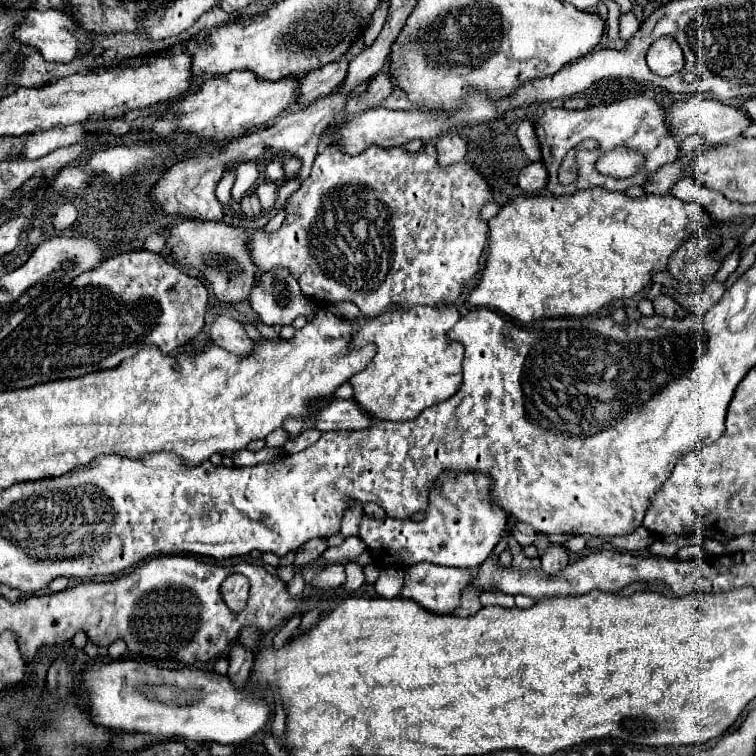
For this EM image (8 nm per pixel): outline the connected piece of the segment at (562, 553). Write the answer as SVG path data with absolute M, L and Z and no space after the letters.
M552 543L552 547L540 559L542 559L542 573L548 573L550 577L556 577L556 573L564 569L564 565L568 565L566 549L562 549L556 543Z

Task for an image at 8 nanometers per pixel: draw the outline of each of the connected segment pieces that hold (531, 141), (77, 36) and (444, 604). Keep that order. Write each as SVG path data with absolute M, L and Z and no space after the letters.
M522 121L520 123L520 145L522 145L522 149L524 149L524 153L530 161L540 161L542 159L538 137L536 137L532 121Z
M30 9L28 15L16 25L16 31L14 31L14 39L22 45L30 45L30 47L36 47L42 57L46 61L62 61L62 63L68 63L72 61L78 53L86 53L92 45L92 39L90 35L64 11L56 11L56 9L46 9L46 11L36 11L36 9Z
M418 563L406 571L402 597L416 601L430 613L448 615L460 605L460 595L468 581L472 581L472 571L468 569Z

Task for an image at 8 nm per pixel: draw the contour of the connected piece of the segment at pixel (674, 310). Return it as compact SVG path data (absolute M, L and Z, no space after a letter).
M660 295L654 299L654 311L656 311L656 315L668 317L668 319L682 319L684 317L684 309L672 297L666 297L666 295Z

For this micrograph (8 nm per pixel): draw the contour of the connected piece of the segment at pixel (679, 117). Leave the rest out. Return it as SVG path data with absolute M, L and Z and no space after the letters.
M690 97L686 101L676 101L672 107L666 109L666 121L670 125L670 131L676 133L678 139L684 139L692 133L702 133L708 145L720 145L728 143L736 137L740 137L752 123L748 121L748 115L740 107L730 107L724 105L722 101L716 99L700 99L700 97Z

